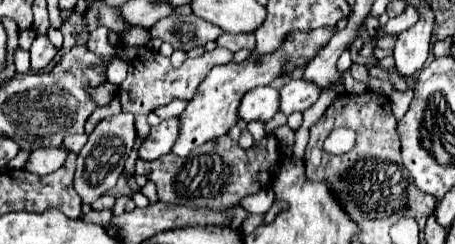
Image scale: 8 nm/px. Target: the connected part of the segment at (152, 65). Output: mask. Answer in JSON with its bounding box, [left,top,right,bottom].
[87,26,233,148]

